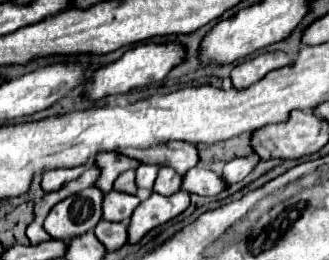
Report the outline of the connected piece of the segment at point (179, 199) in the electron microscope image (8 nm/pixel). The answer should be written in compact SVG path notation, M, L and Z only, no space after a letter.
M178 190L172 196L152 194L134 210L128 226L128 242L138 242L148 230L172 220L174 216L182 214L188 206L190 194L186 190Z

